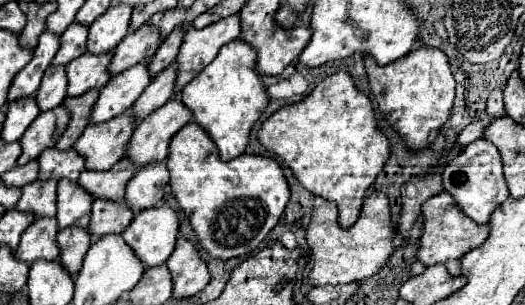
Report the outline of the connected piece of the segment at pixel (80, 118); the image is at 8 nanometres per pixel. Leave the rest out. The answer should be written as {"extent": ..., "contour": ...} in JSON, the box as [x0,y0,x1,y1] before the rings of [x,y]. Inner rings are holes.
{"extent":[56,89,98,149],"contour":[[[92,89],[80,97],[72,97],[72,99],[66,99],[64,105],[68,107],[70,111],[70,123],[68,123],[68,129],[64,131],[64,135],[60,137],[60,141],[56,143],[58,149],[70,149],[78,137],[82,135],[82,131],[86,129],[86,125],[90,123],[90,113],[92,113],[92,107],[98,99],[98,89]]]}

